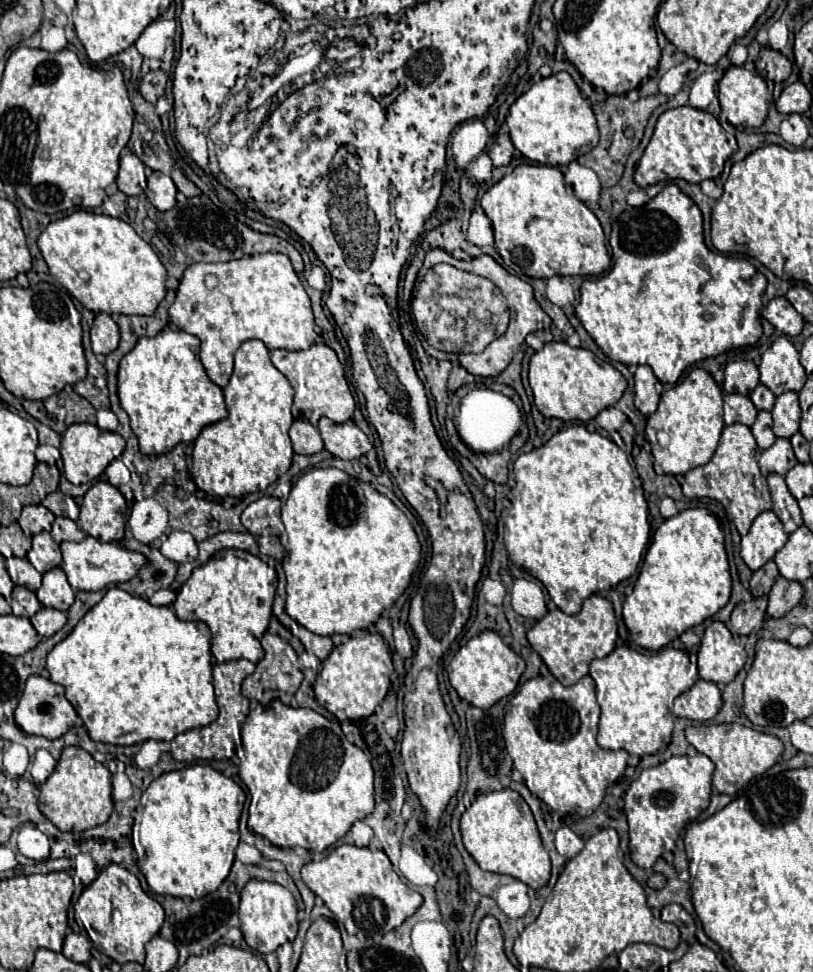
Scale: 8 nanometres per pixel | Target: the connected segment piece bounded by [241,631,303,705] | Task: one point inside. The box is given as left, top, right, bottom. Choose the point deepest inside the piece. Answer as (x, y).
(276, 677)

